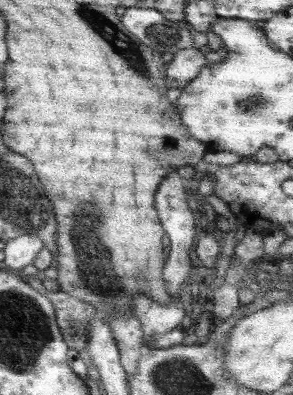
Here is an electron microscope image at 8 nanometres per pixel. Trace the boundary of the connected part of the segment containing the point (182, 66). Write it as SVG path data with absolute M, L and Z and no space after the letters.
M195 47L175 53L167 69L167 79L171 83L169 87L177 87L183 91L189 83L193 83L193 79L197 79L207 69L207 65L207 57Z

